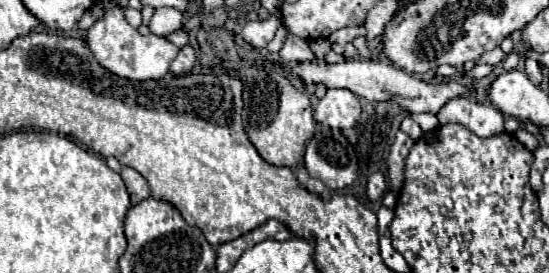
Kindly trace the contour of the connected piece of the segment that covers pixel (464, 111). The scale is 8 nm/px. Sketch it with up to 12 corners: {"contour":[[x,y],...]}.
{"contour":[[451,98],[439,124],[457,122],[487,138],[503,132],[503,114],[489,102]]}

